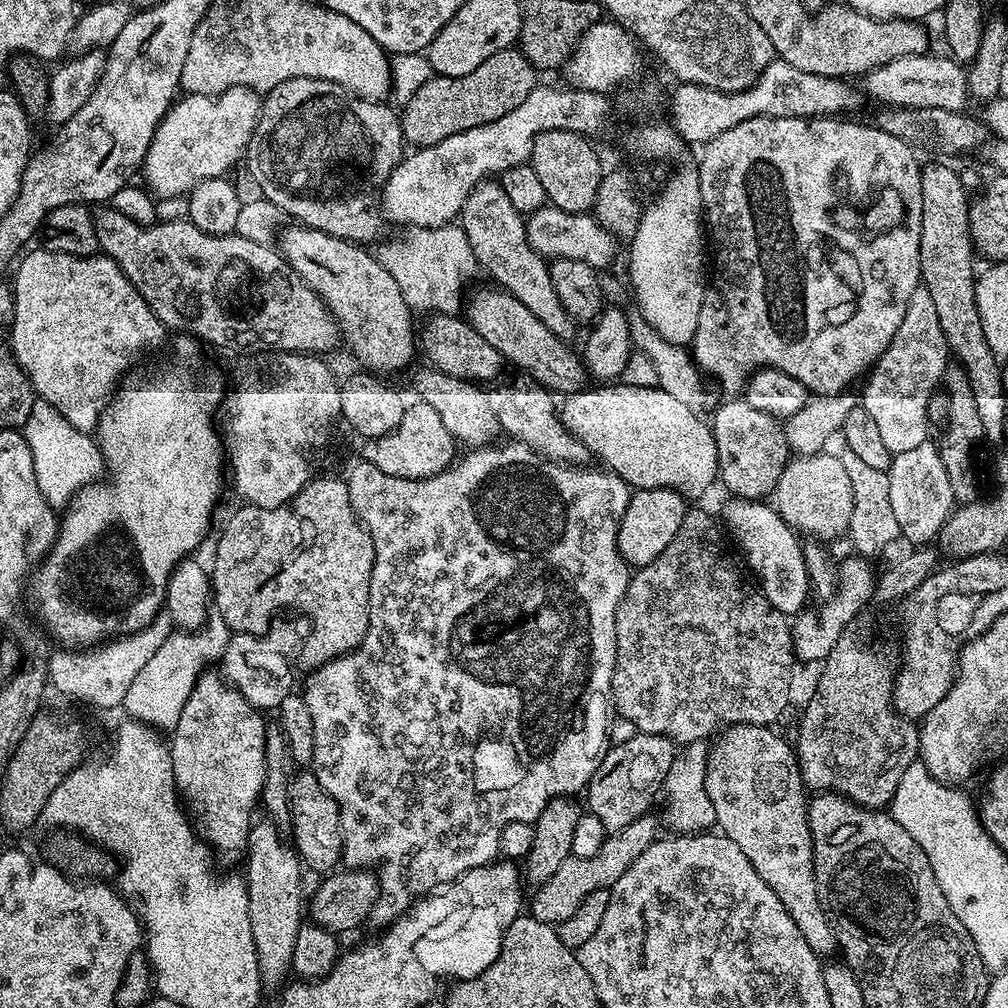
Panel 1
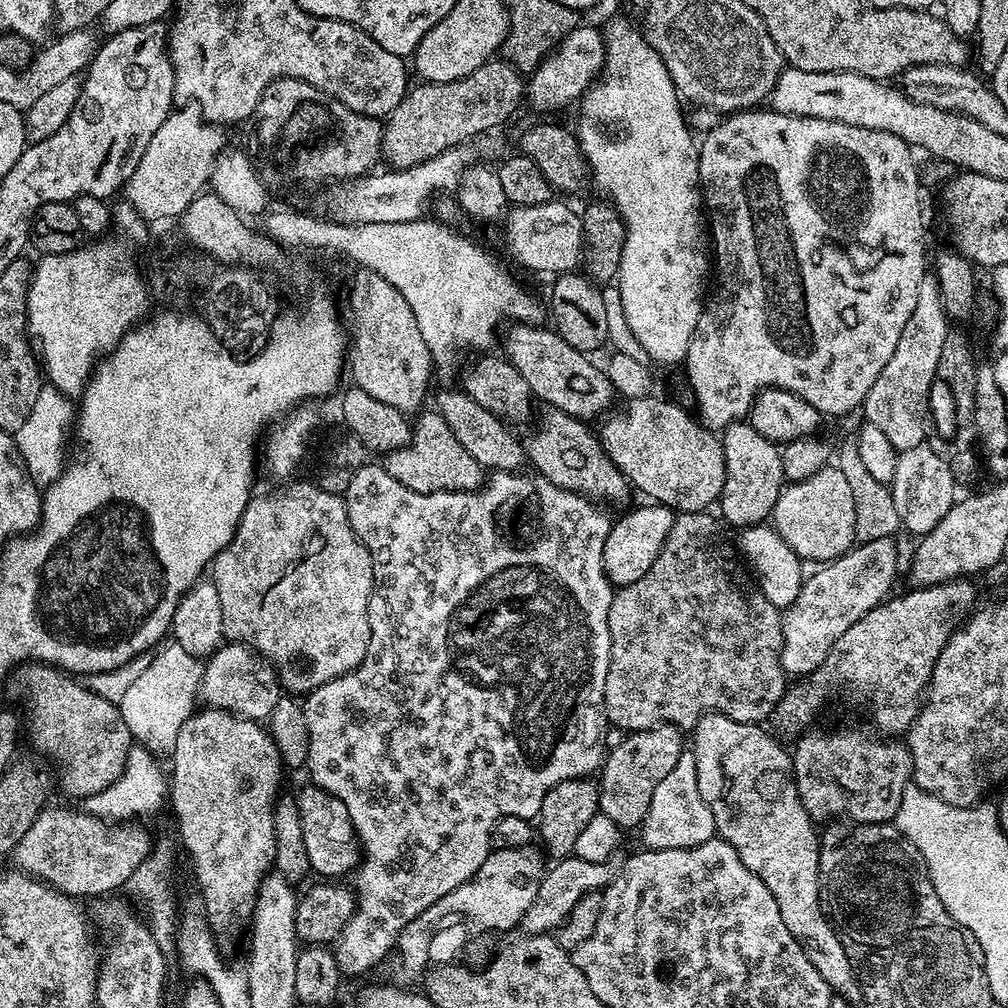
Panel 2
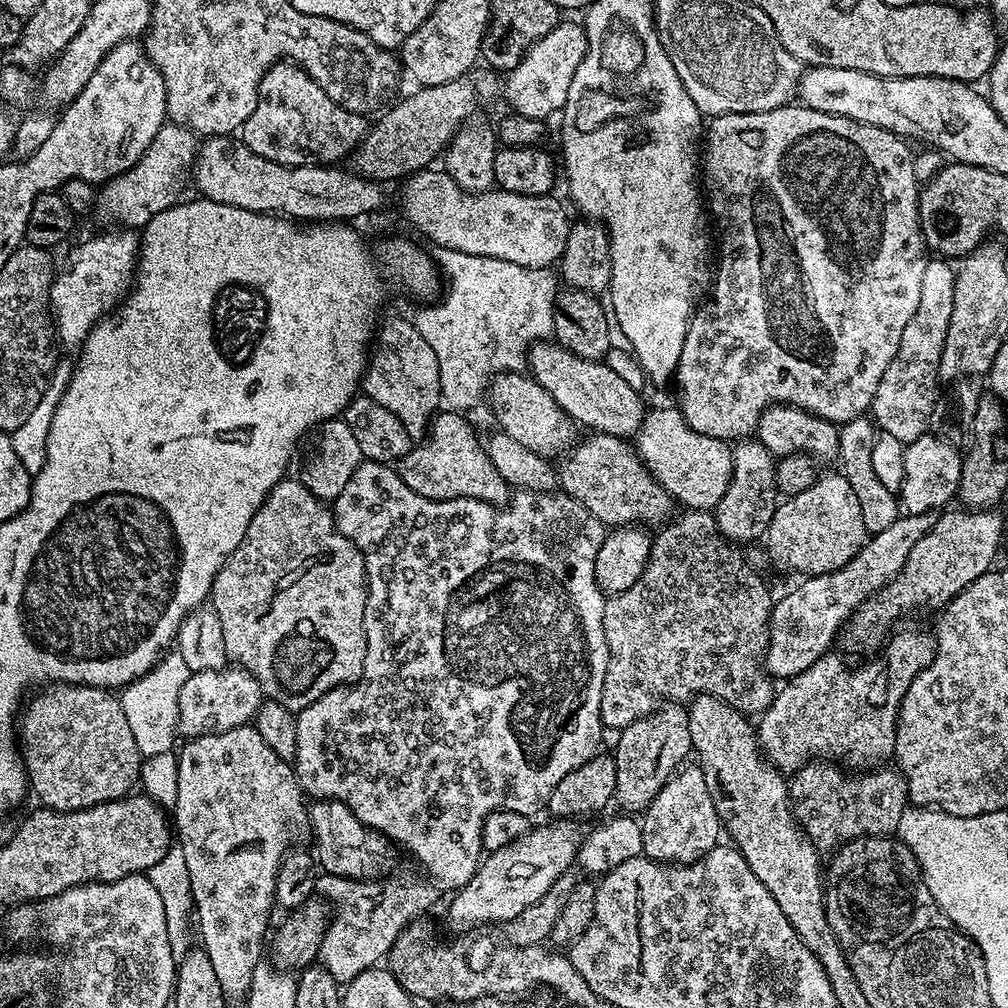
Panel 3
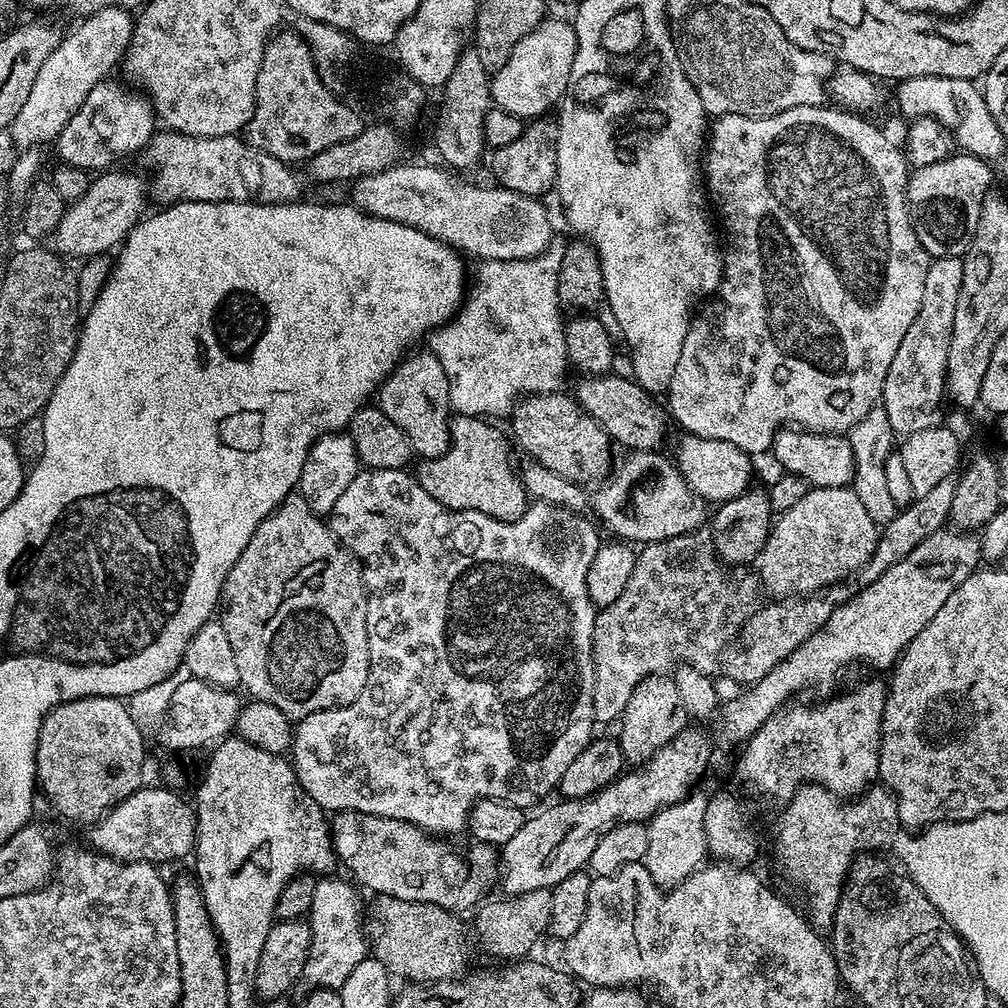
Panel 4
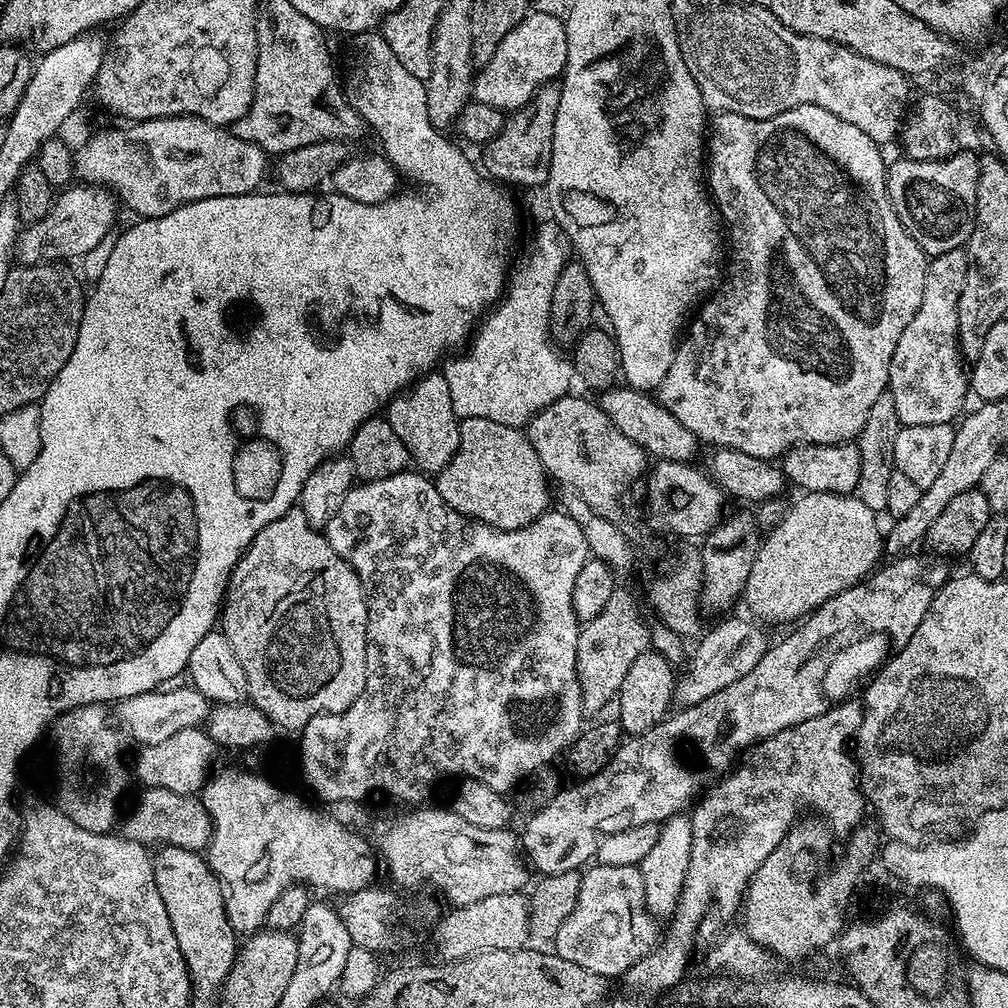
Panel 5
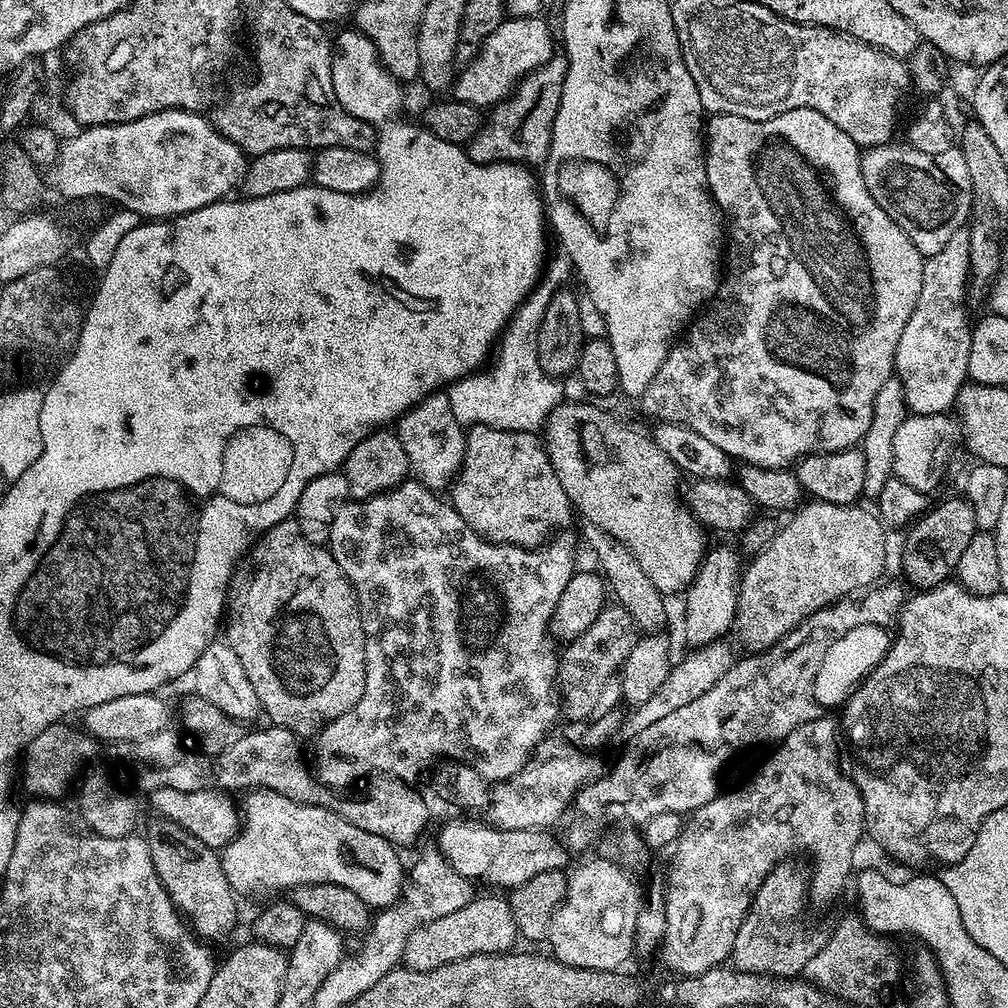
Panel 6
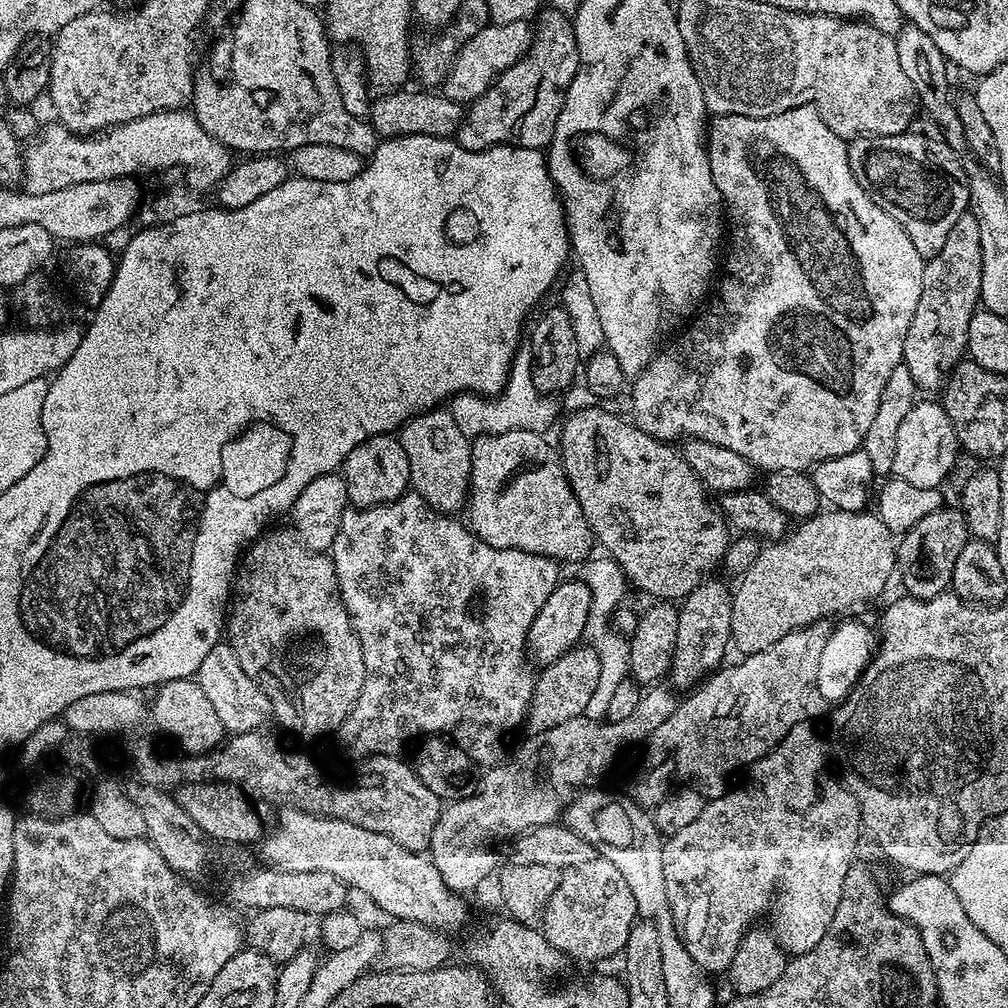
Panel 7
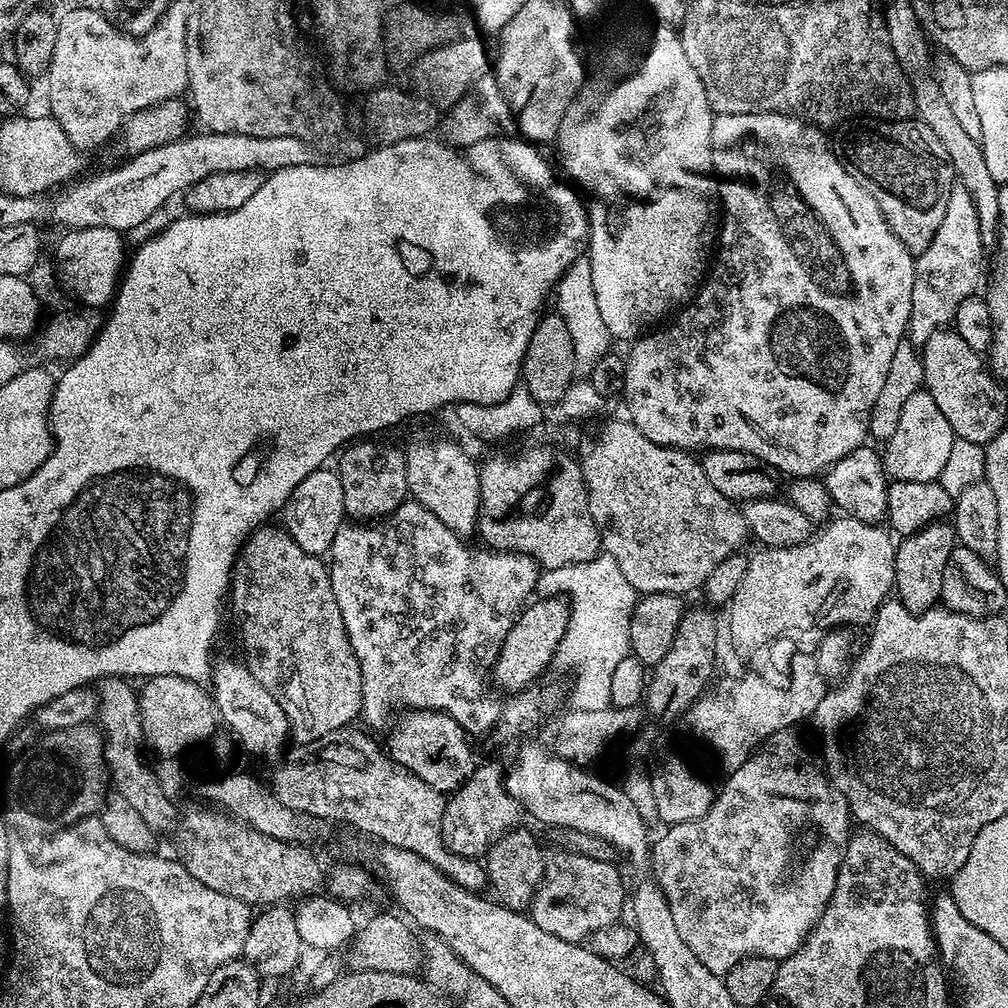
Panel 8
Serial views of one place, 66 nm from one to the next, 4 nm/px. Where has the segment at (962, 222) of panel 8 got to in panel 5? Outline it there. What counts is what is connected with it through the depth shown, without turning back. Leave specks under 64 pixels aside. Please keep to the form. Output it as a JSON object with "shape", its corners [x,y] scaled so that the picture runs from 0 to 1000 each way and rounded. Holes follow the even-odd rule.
{"shape":[[[956,246],[938,248],[938,252],[921,258],[915,304],[903,315],[903,323],[895,327],[895,335],[887,343],[887,355],[883,355],[880,392],[887,397],[894,422],[944,421],[957,408],[956,392],[961,392],[962,377],[955,365],[950,339],[950,296],[954,296],[959,267],[960,252]]]}

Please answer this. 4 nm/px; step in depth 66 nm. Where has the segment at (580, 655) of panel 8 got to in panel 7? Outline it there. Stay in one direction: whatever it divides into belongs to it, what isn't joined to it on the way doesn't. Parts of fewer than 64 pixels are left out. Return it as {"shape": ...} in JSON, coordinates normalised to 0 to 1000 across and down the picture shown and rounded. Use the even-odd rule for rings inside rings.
{"shape":[[[606,554],[599,556],[584,555],[573,567],[574,574],[585,585],[585,607],[583,616],[579,621],[579,631],[582,638],[593,649],[593,679],[589,681],[589,688],[583,697],[582,709],[588,712],[599,712],[603,709],[605,692],[609,685],[613,685],[613,677],[624,674],[623,665],[623,635],[616,628],[610,626],[606,620],[607,610],[611,604],[620,598],[619,583],[621,584],[621,572],[615,561]]]}

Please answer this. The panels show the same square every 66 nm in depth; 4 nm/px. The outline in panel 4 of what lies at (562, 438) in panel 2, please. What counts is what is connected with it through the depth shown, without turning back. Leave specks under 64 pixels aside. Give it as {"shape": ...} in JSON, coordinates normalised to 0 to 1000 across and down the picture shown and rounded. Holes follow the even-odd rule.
{"shape":[[[648,446],[646,448],[628,448],[624,447],[622,450],[619,450],[619,453],[612,455],[610,459],[608,459],[601,475],[594,481],[595,484],[591,489],[586,489],[585,492],[585,504],[586,507],[591,507],[590,515],[600,520],[601,523],[604,524],[605,527],[608,528],[608,533],[614,534],[619,538],[628,538],[627,536],[632,536],[632,541],[638,542],[640,540],[648,540],[649,538],[653,538],[654,536],[660,536],[661,534],[669,534],[670,532],[676,532],[677,530],[681,530],[682,528],[691,527],[695,523],[694,520],[699,519],[700,516],[700,508],[698,512],[698,504],[700,505],[700,497],[697,496],[692,490],[688,490],[688,486],[685,486],[685,482],[682,478],[677,474],[677,470],[675,469],[674,464],[671,463],[670,459],[666,455],[663,456],[658,452],[658,447]]]}

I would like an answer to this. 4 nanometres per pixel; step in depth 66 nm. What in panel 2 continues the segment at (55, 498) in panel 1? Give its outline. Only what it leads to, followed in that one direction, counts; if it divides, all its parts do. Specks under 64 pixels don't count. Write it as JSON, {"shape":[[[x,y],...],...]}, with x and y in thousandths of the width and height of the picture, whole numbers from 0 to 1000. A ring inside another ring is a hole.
{"shape":[[[41,384],[38,396],[30,406],[26,419],[22,419],[22,423],[18,423],[18,427],[14,430],[18,450],[22,450],[22,458],[37,484],[41,486],[47,484],[63,470],[65,463],[65,453],[68,451],[67,433],[69,437],[72,425],[72,398],[61,391],[57,385]],[[63,451],[65,451],[64,456]]]}

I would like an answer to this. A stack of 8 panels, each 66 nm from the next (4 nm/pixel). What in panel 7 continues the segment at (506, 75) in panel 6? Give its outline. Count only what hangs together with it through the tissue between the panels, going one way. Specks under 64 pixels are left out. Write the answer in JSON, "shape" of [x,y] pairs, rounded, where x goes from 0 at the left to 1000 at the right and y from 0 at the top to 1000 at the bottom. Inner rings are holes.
{"shape":[[[523,19],[491,24],[486,22],[481,28],[476,28],[470,38],[459,41],[448,61],[444,71],[438,80],[438,92],[444,98],[463,105],[472,99],[488,83],[491,83],[496,72],[506,69],[510,62],[514,62],[524,53],[524,47],[528,44],[529,29]]]}

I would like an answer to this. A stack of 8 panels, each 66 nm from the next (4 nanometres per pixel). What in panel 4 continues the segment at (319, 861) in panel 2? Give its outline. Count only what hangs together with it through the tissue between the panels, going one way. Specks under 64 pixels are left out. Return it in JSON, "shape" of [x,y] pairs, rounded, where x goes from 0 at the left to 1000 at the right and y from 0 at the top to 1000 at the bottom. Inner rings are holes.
{"shape":[[[342,804],[328,811],[327,824],[334,854],[345,860],[344,868],[358,882],[366,881],[372,888],[429,897],[449,907],[461,907],[475,898],[480,884],[494,869],[494,845],[489,838],[469,836],[460,854],[439,837],[439,832],[430,831],[420,821],[402,813]]]}

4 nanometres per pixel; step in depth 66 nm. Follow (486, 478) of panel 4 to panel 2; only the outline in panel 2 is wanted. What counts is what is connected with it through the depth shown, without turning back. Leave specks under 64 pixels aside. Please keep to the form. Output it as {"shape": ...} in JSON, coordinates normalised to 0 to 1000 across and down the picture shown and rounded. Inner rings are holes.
{"shape":[[[432,407],[418,408],[411,417],[409,438],[395,446],[384,449],[382,456],[385,457],[380,457],[379,463],[388,472],[395,474],[395,478],[399,478],[399,482],[419,490],[470,488],[482,476],[481,465],[458,442],[458,438],[454,438],[454,435],[450,435],[450,427],[446,427],[446,423],[442,423],[437,410]]]}

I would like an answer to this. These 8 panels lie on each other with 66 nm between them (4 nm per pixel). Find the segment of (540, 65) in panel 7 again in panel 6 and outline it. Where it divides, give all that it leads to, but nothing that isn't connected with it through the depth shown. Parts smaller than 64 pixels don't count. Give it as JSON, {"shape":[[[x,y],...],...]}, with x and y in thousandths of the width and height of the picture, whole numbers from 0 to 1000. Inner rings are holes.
{"shape":[[[549,54],[541,63],[534,65],[534,69],[519,75],[508,94],[483,112],[471,137],[463,141],[464,156],[475,163],[539,164],[546,149],[550,117],[558,101],[563,68],[563,59],[559,55]]]}

